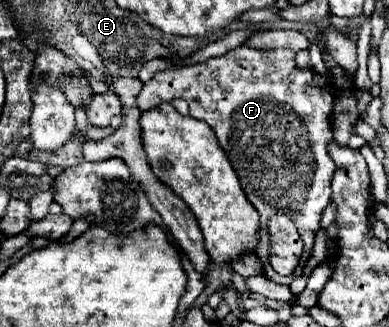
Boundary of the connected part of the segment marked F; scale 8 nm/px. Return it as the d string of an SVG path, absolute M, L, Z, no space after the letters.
M349 21L347 31L327 31L325 27L317 27L317 43L323 43L327 57L323 63L329 72L327 75L313 73L313 69L299 69L295 63L295 53L291 49L253 49L249 45L241 45L237 49L227 51L221 57L213 57L195 65L185 65L177 69L157 71L149 83L143 85L137 103L141 111L153 109L157 103L169 103L173 99L185 99L189 103L189 115L193 119L201 119L209 123L219 139L219 145L227 153L233 169L241 181L241 187L249 199L249 203L259 211L261 221L267 221L273 213L285 213L297 227L299 237L303 241L303 257L295 273L301 273L307 263L315 233L319 231L319 221L323 209L331 201L331 177L335 165L327 153L327 145L333 139L331 133L331 113L335 107L333 67L341 67L349 77L355 77L359 67L357 63L357 33L359 25Z

